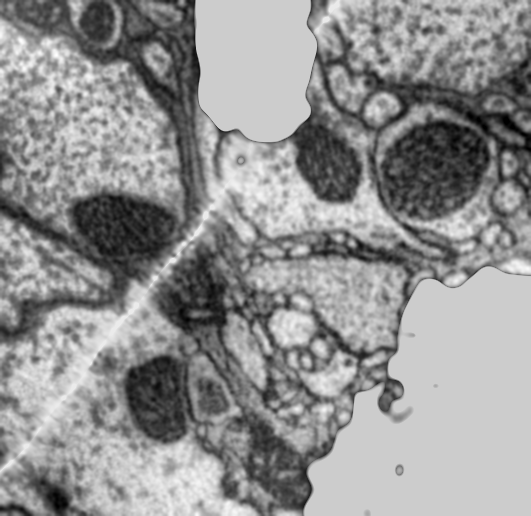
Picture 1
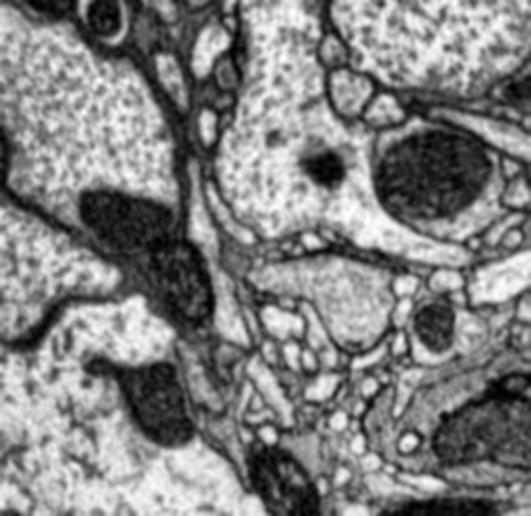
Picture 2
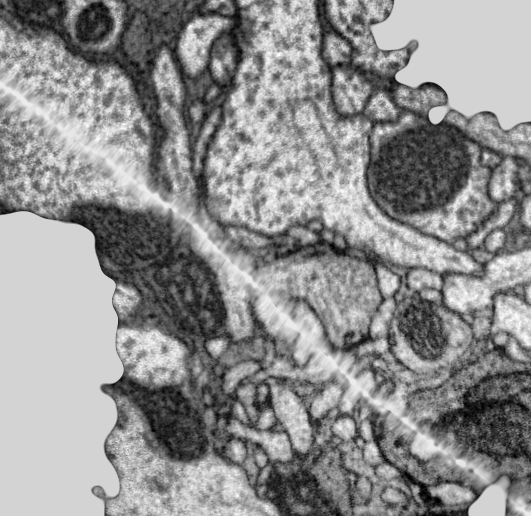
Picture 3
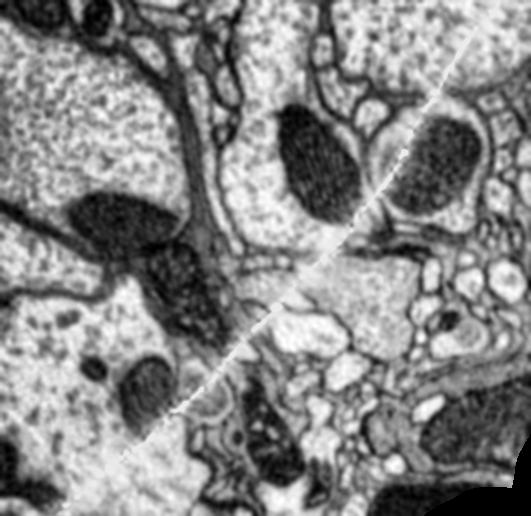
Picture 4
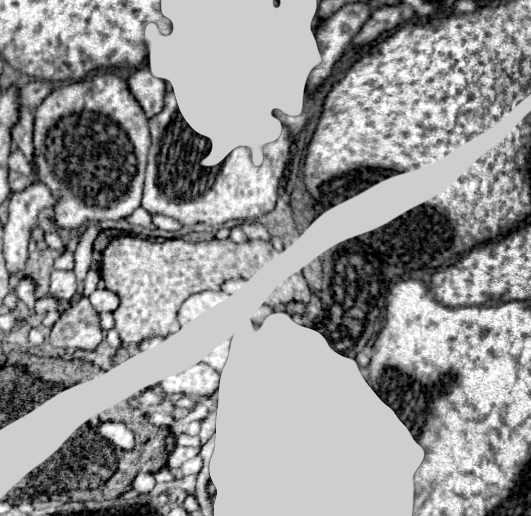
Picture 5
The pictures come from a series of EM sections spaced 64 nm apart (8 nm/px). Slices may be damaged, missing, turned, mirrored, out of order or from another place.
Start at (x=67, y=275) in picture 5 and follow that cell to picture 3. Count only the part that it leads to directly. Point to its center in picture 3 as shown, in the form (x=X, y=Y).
(x=416, y=279)

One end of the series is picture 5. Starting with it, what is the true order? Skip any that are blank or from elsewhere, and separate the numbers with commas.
5, 4, 1, 2, 3

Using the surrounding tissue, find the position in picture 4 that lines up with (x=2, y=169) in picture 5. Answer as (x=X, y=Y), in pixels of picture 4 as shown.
(x=517, y=167)

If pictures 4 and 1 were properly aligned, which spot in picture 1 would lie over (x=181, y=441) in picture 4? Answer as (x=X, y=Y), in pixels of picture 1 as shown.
(x=181, y=448)

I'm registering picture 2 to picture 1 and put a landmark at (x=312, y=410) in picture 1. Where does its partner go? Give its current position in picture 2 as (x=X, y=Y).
(x=309, y=411)

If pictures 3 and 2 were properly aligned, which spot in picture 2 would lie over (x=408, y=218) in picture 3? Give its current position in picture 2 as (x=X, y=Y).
(x=422, y=223)

